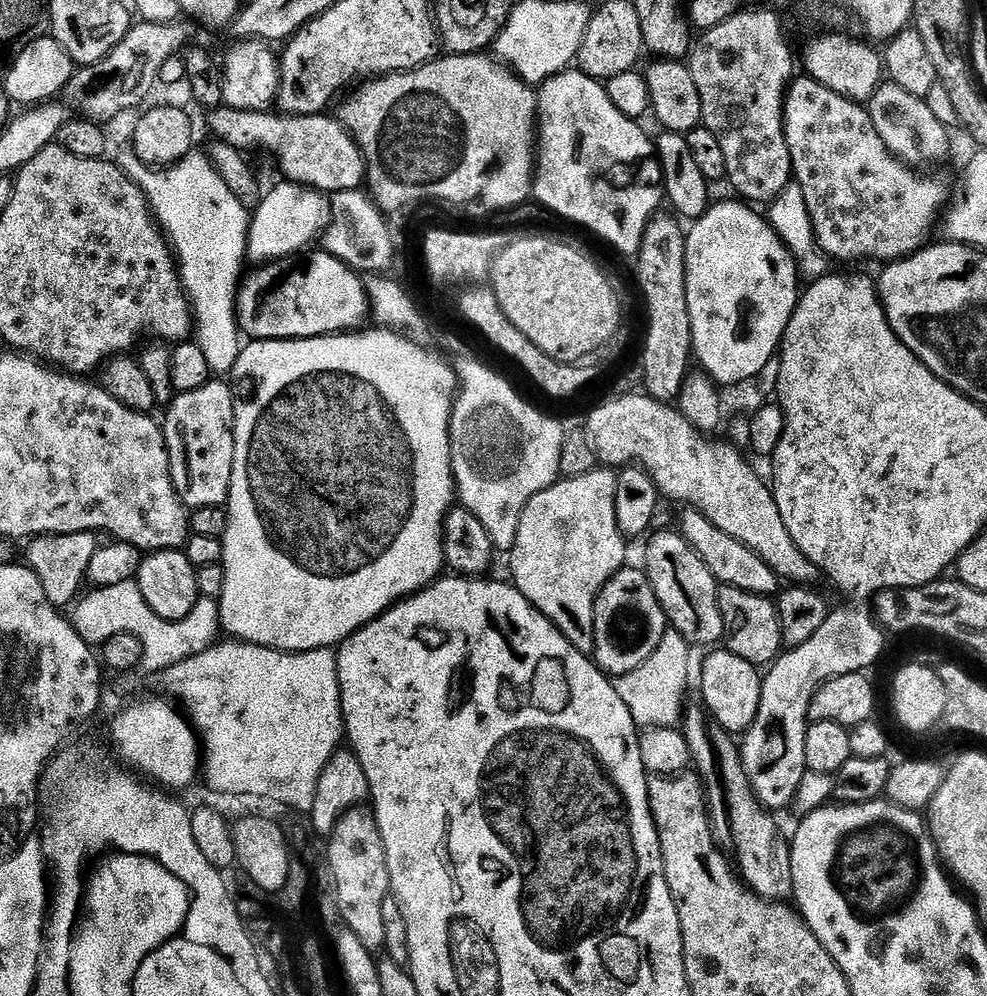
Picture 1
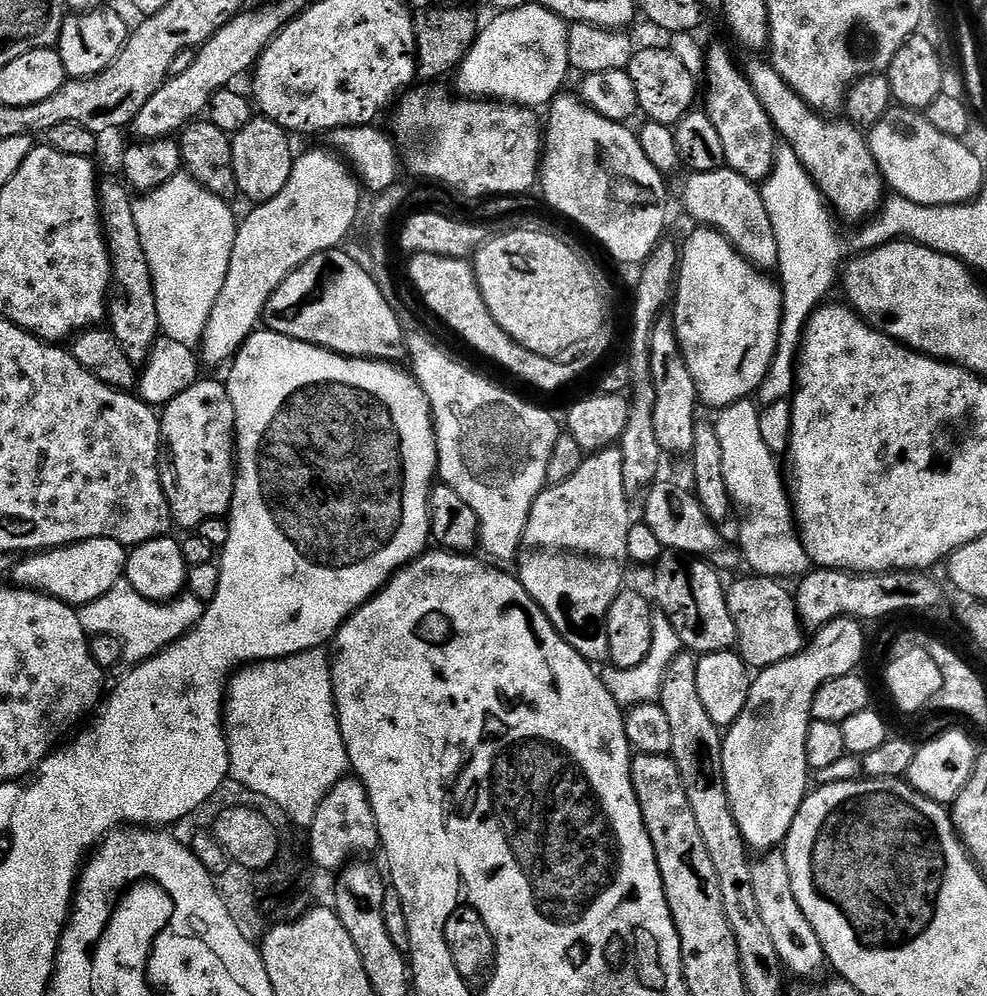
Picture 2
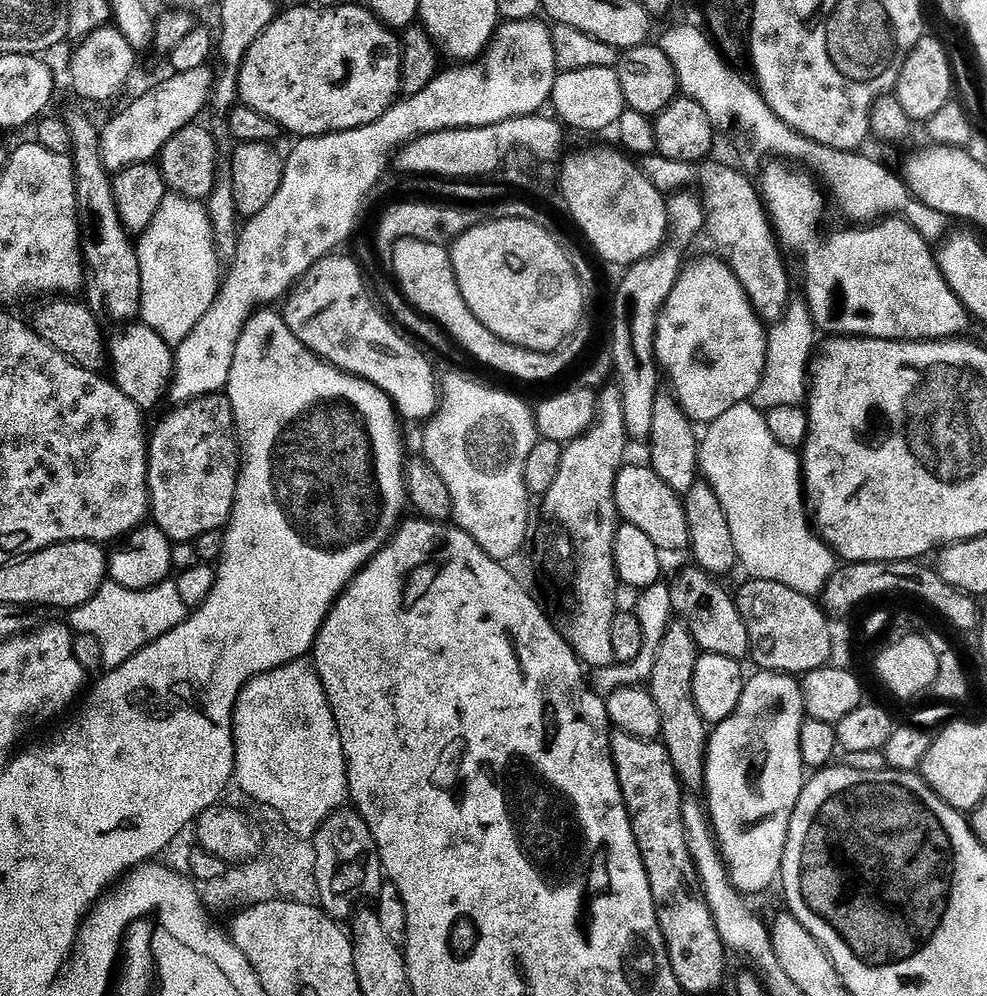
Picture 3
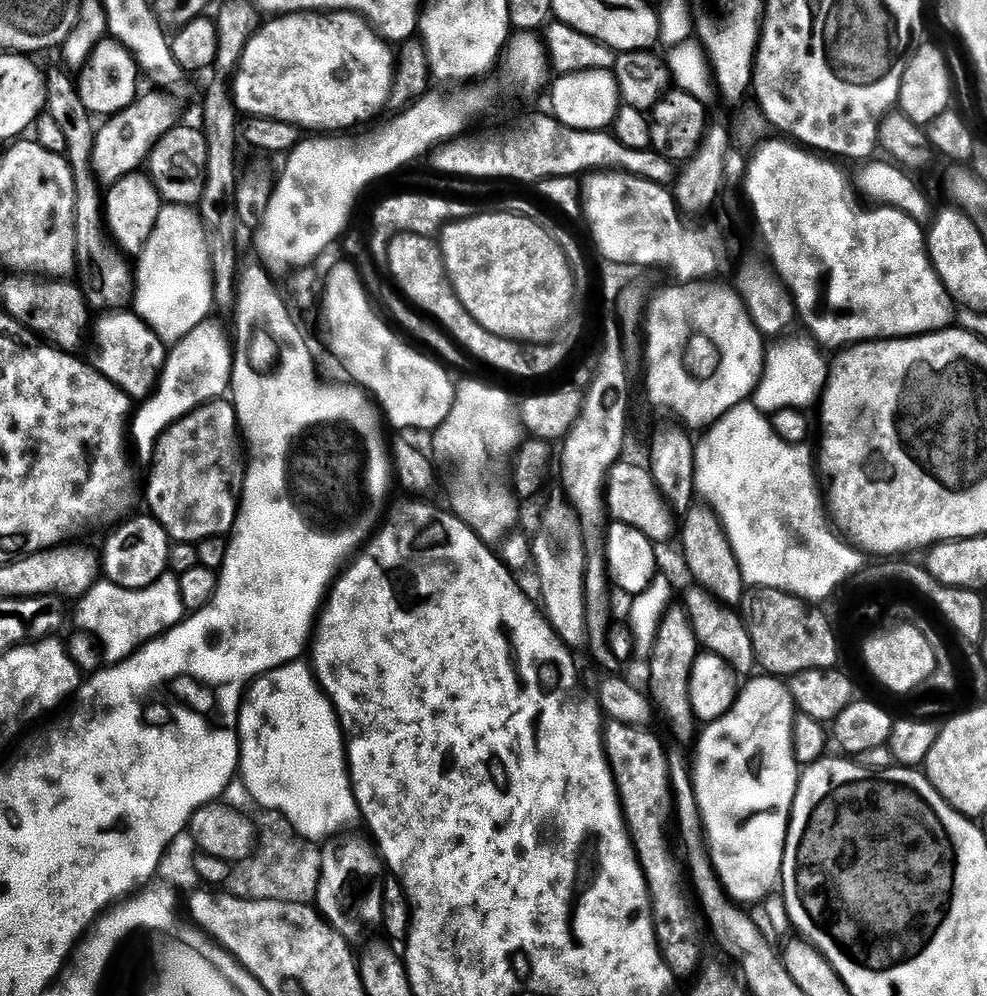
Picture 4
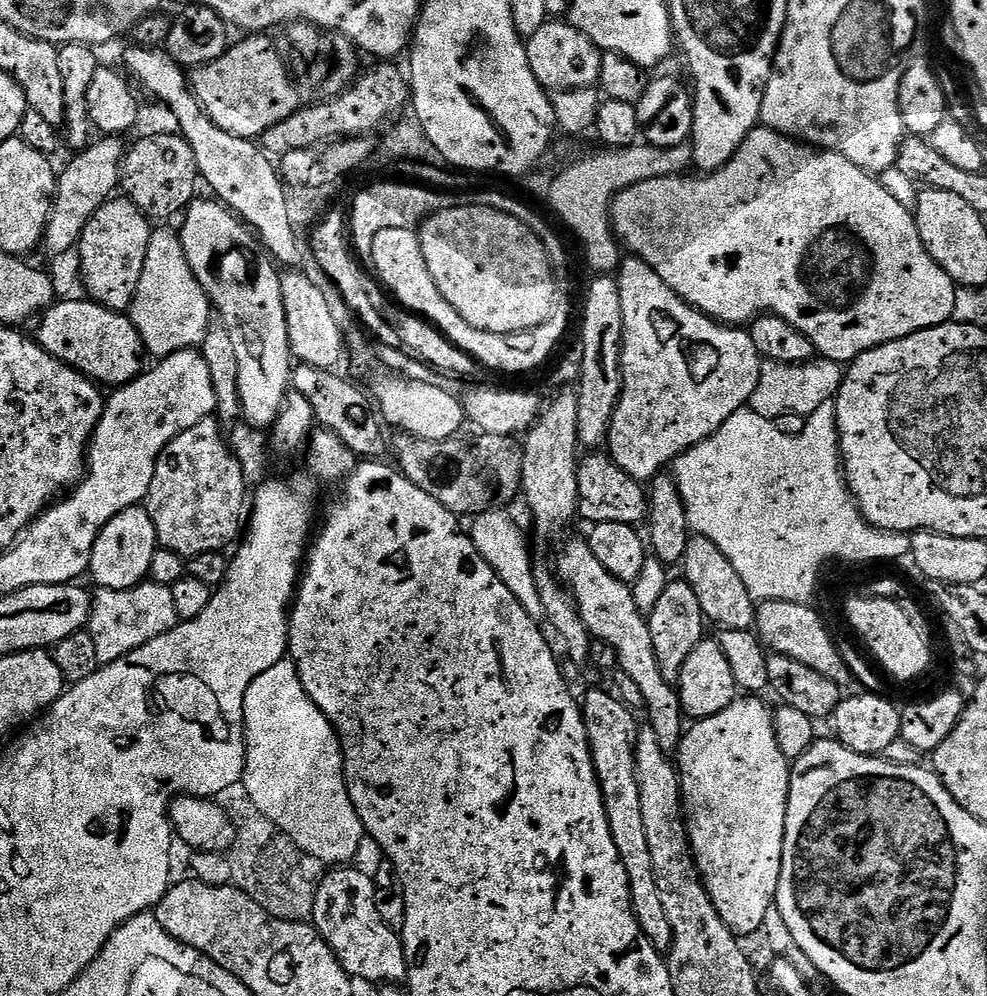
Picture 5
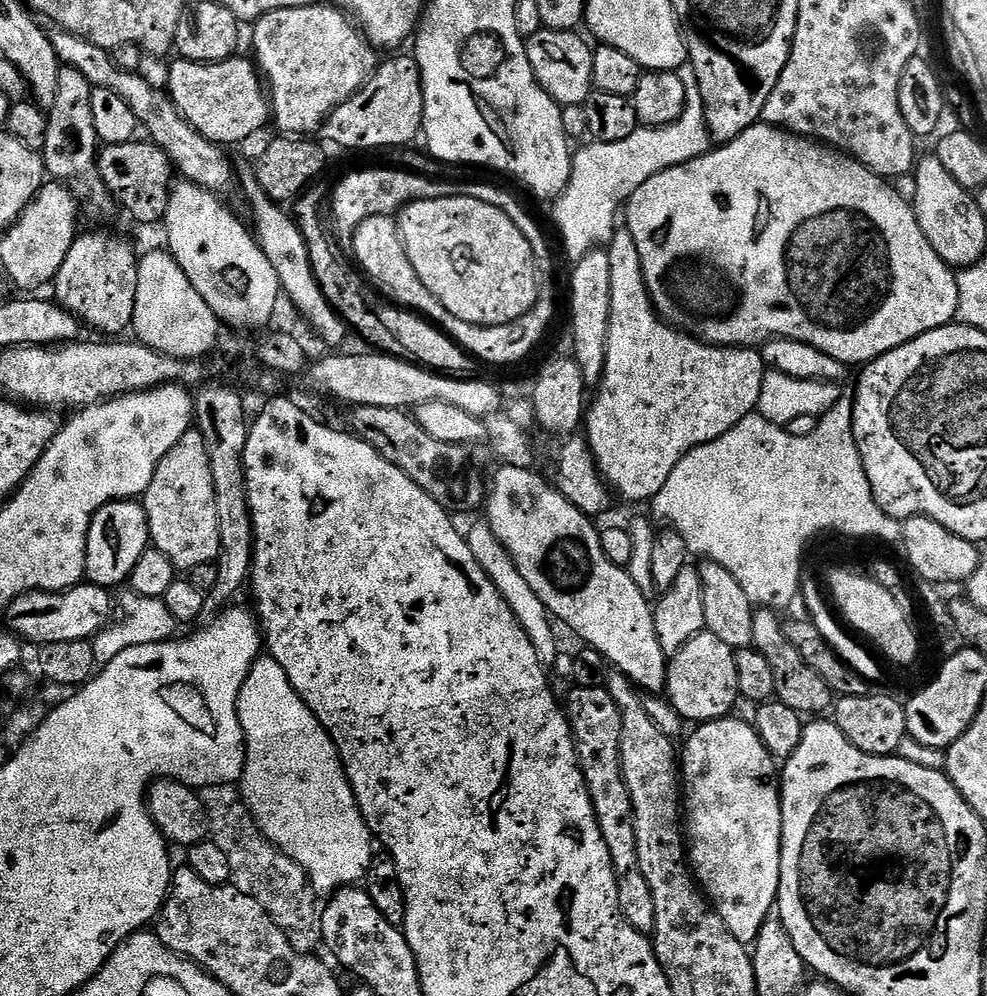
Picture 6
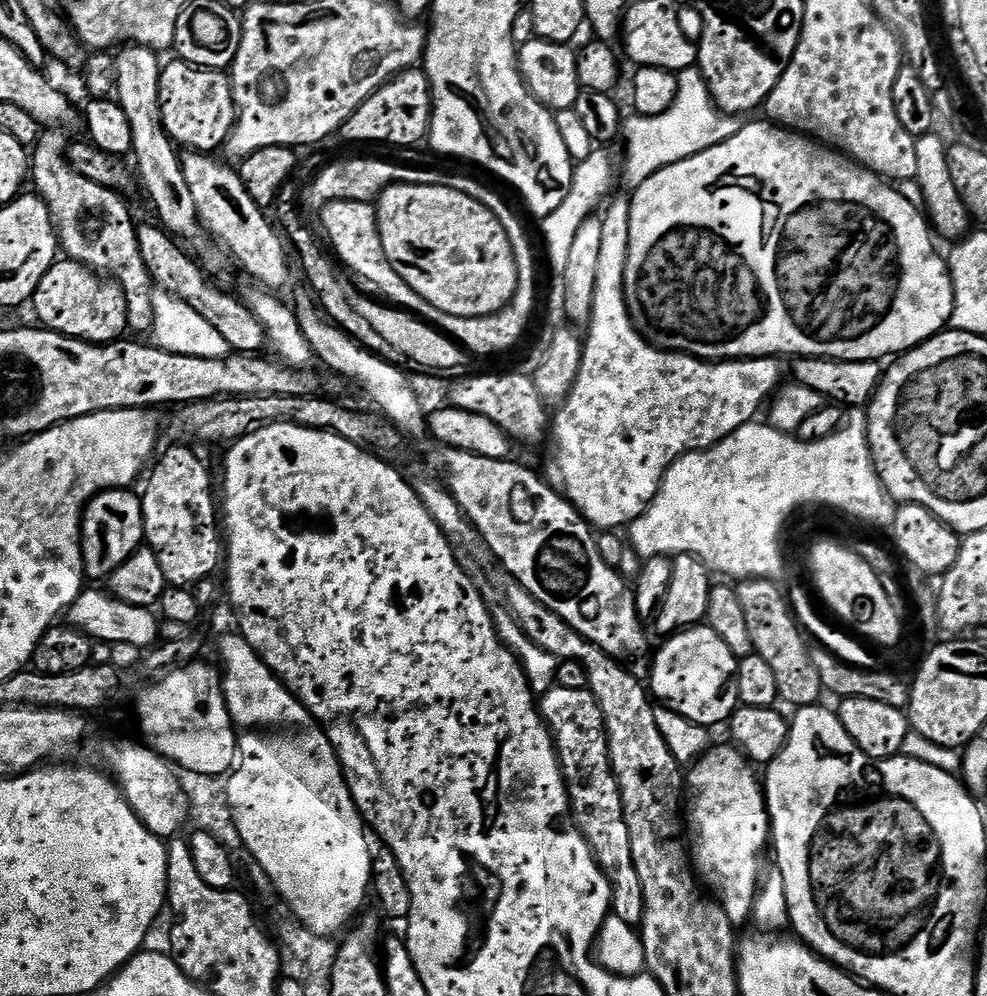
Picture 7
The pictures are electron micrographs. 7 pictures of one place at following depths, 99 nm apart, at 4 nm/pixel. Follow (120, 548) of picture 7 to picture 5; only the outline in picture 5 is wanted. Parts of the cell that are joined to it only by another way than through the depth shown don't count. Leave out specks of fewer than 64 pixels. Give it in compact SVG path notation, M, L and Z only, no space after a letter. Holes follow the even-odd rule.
M137 506L122 510L98 534L92 551L92 567L90 576L93 576L99 587L110 590L126 590L149 579L150 562L154 559L158 547L154 522L150 518L147 507Z

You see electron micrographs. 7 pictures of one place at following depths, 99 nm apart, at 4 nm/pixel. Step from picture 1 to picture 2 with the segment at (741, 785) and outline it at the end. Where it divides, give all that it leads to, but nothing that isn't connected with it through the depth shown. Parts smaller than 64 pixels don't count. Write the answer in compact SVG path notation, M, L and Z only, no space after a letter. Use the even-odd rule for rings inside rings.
M772 850L765 860L756 860L752 865L754 878L754 898L758 901L758 910L762 914L762 923L774 941L774 950L778 950L781 965L796 976L816 976L826 968L824 947L814 934L814 926L802 914L798 898L794 898L794 886L790 886L790 866L786 866L783 851Z

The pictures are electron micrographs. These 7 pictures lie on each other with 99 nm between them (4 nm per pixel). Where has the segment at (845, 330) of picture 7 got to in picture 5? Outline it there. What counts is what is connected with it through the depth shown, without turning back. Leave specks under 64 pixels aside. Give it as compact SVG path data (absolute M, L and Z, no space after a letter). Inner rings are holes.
M757 126L742 142L742 146L716 172L707 174L681 174L643 180L633 188L618 193L612 201L612 227L619 243L628 248L633 257L645 260L647 264L690 306L707 314L711 320L719 324L748 326L758 316L771 314L790 322L804 337L816 347L823 359L837 362L851 362L858 359L866 350L882 346L886 342L894 342L898 338L906 338L915 332L927 328L937 328L940 324L949 323L953 319L954 298L958 287L952 279L930 258L922 238L918 234L915 215L902 202L897 202L892 195L880 185L873 173L854 166L842 154L817 150L803 142L797 142L787 136L772 131L771 128Z

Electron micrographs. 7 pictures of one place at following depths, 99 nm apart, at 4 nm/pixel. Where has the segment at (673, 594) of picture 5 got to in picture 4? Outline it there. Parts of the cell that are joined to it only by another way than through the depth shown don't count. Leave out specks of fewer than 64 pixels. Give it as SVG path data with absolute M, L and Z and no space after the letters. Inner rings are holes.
M683 606L668 608L662 618L662 622L658 626L658 638L654 638L654 650L648 660L648 679L646 684L647 687L652 687L651 697L654 699L655 705L665 711L664 714L668 718L668 722L677 738L684 744L689 743L688 745L691 745L698 736L698 721L694 714L694 706L690 702L690 674L694 670L696 657L701 655L701 652L702 649L694 632L694 626L688 617L688 609Z

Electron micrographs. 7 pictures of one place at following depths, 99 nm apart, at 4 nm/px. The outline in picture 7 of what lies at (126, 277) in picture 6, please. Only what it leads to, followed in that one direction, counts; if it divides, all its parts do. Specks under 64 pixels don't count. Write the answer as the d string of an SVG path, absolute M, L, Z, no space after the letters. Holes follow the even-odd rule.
M64 258L46 270L46 278L38 282L30 308L36 311L41 320L37 321L45 329L91 344L112 344L125 335L123 332L129 331L128 306L122 286L76 260Z

